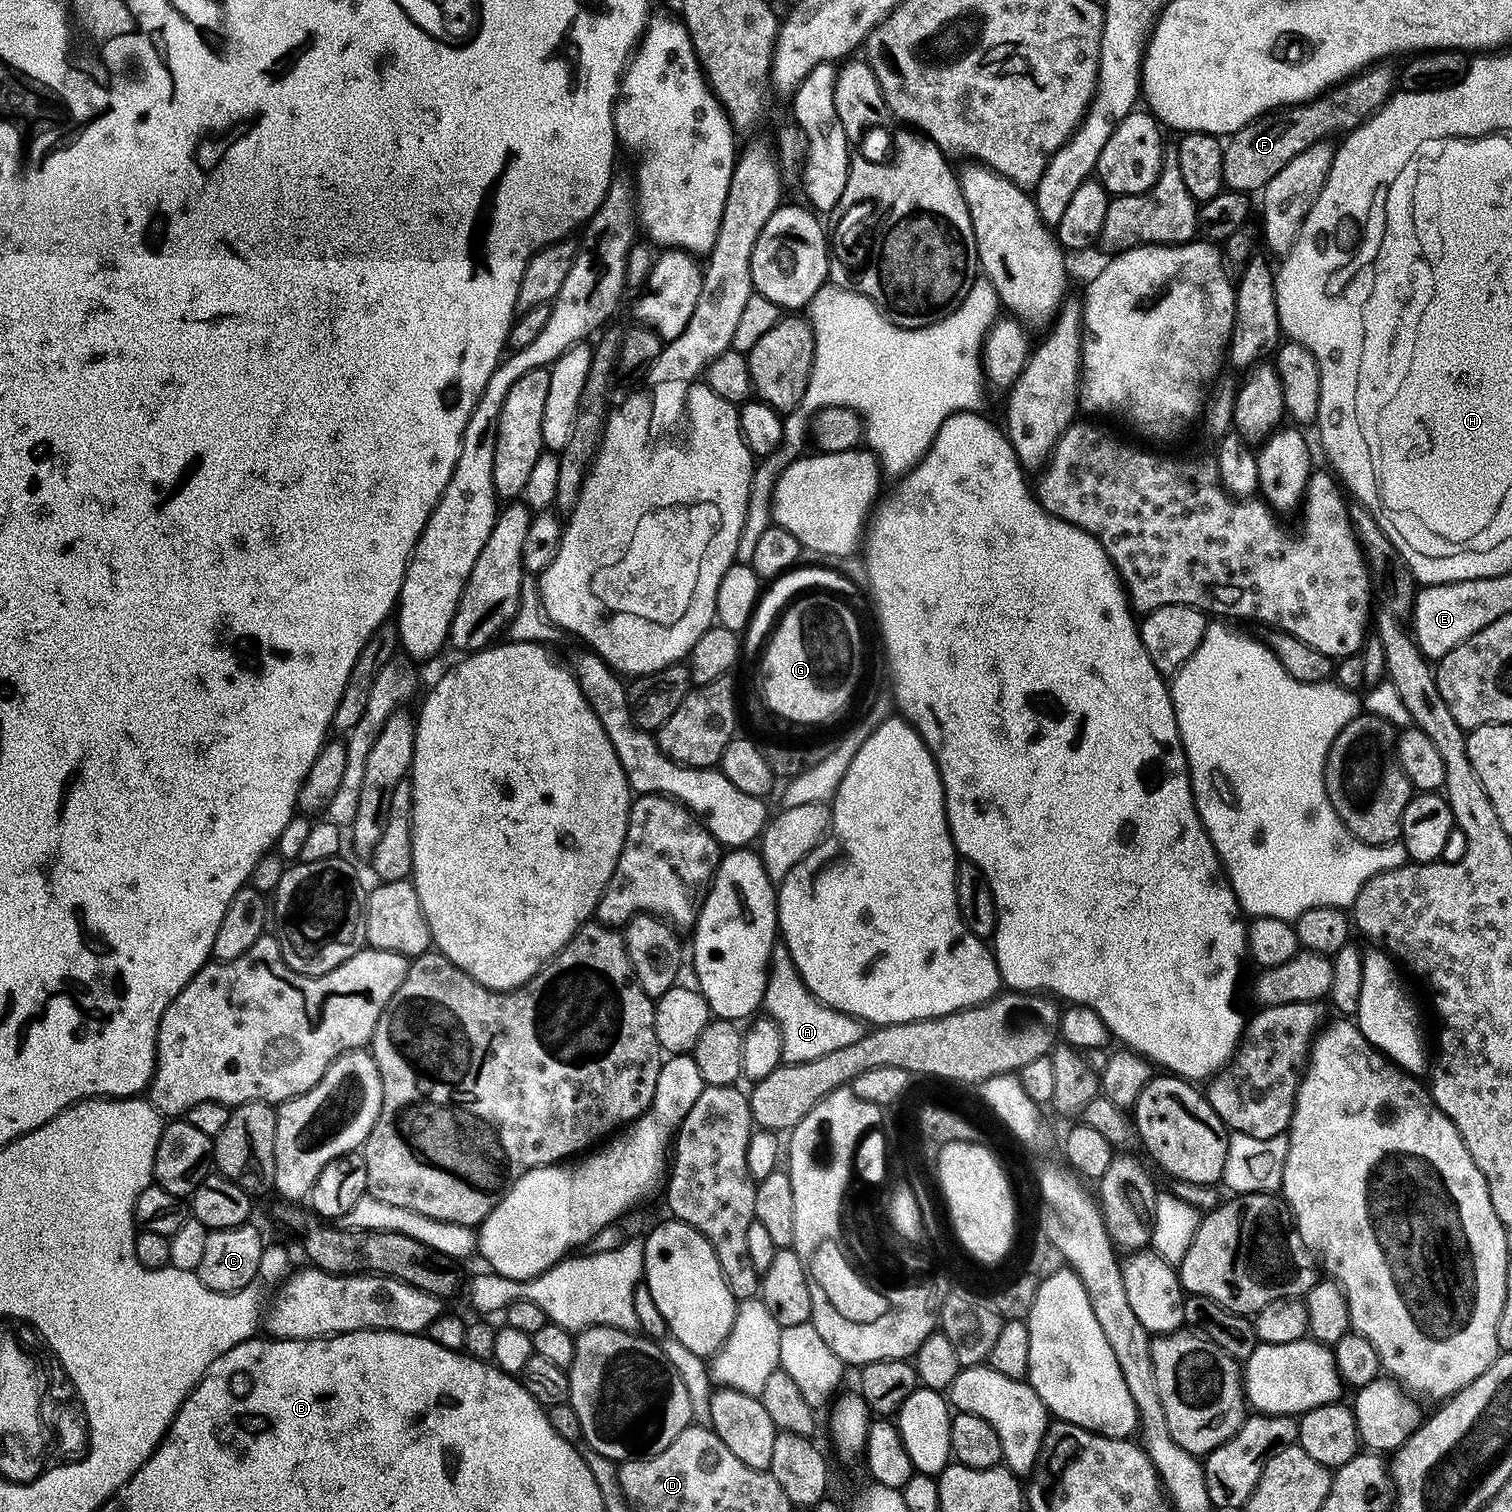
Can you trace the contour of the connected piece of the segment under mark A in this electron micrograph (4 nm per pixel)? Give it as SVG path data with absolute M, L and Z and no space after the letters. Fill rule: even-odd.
M783 942L777 943L772 950L768 965L768 988L764 991L762 1008L780 1027L782 1060L786 1064L801 1064L822 1058L822 1054L830 1054L830 1050L838 1050L838 1046L850 1046L850 1042L858 1042L862 1035L861 1021L827 1008L808 991Z

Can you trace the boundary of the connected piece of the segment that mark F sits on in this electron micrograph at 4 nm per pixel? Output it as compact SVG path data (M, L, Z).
M1377 62L1371 68L1351 76L1349 80L1344 80L1336 87L1329 88L1323 96L1309 100L1306 104L1269 112L1261 116L1259 120L1251 120L1245 128L1239 128L1237 132L1231 133L1224 144L1222 162L1225 189L1249 194L1259 193L1270 182L1270 178L1274 178L1274 174L1278 174L1278 170L1282 170L1282 166L1286 166L1286 162L1290 162L1290 158L1302 154L1302 150L1314 146L1320 140L1331 137L1331 132L1347 134L1360 127L1361 124L1365 124L1387 102L1397 87L1398 76L1394 68L1392 72L1390 65L1391 63L1388 62Z

